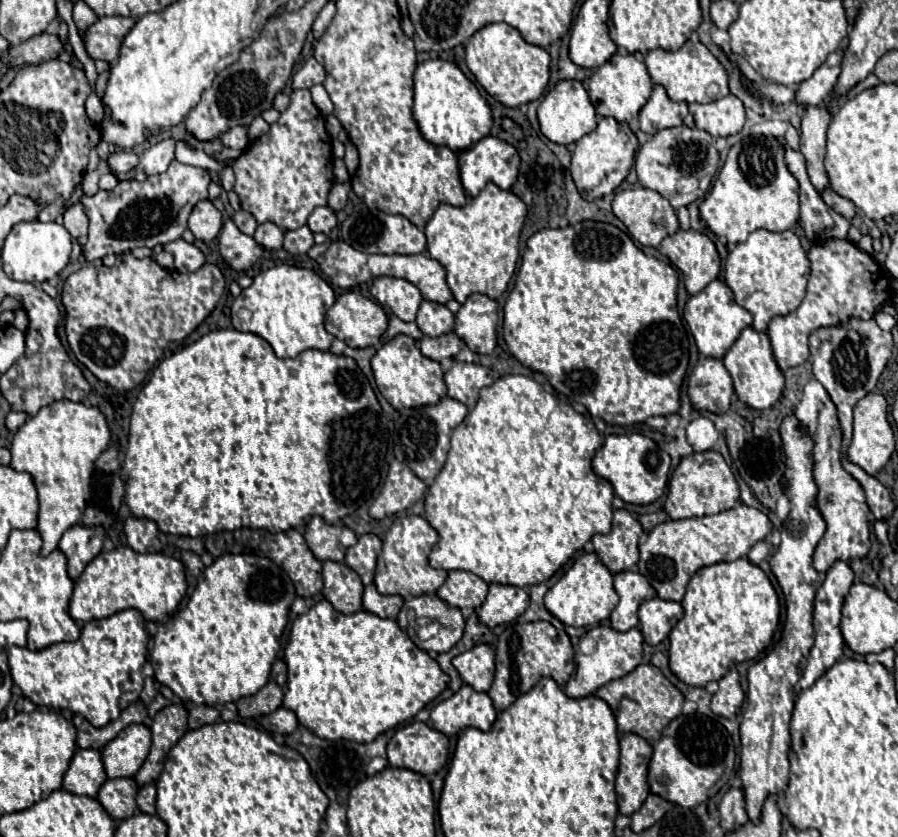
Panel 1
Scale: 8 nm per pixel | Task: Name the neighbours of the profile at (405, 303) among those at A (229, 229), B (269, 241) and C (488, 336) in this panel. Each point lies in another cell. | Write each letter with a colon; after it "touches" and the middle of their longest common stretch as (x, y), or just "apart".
A: apart
B: apart
C: apart

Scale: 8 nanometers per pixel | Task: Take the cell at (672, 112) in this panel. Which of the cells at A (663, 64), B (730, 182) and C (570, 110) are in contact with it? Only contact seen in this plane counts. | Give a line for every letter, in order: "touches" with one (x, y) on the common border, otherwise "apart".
A: touches (668, 95)
B: apart
C: apart

